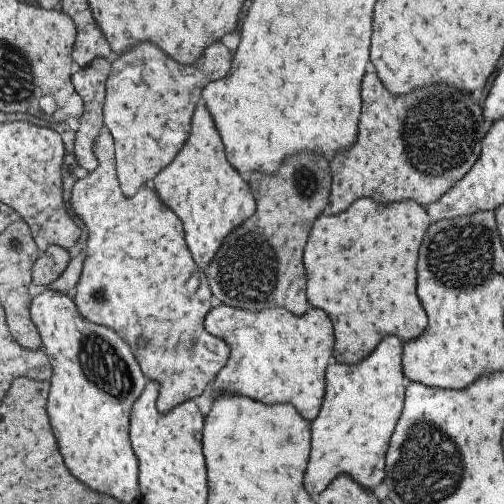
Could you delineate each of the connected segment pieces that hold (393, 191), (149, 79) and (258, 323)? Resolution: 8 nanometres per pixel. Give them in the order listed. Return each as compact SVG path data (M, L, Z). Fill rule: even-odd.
M367 72L361 80L357 140L331 160L329 212L343 212L359 196L369 196L375 202L411 198L421 206L439 200L469 172L489 127L467 92L435 84L405 96L391 96L375 72Z
M149 42L135 44L133 48L129 48L127 52L119 54L113 60L106 78L103 124L113 136L116 182L123 196L133 196L145 180L153 178L165 164L171 162L171 158L177 154L177 150L185 142L185 136L189 132L189 118L199 100L201 88L209 80L217 80L225 76L225 72L229 70L229 64L231 64L231 52L221 42L209 44L191 66L181 66L173 62L155 44L149 44Z
M220 304L207 311L203 328L229 346L229 358L214 378L211 402L221 392L233 392L261 404L289 400L309 422L317 416L323 396L323 368L329 362L333 344L331 320L323 310L311 308L297 318L285 308L255 312Z

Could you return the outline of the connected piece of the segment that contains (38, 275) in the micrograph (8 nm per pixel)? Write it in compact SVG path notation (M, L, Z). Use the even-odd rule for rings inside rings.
M49 246L45 252L39 252L37 260L31 266L33 284L40 285L44 289L57 280L59 274L63 274L69 261L67 250L60 246Z

